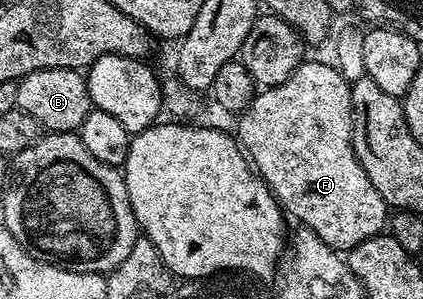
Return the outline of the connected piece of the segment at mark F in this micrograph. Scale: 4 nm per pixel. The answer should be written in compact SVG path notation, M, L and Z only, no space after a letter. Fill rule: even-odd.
M303 60L301 67L284 83L272 85L255 92L253 101L250 102L250 105L237 118L237 121L239 121L236 137L251 166L256 170L258 176L266 182L266 186L274 192L274 197L283 210L291 218L294 216L298 220L298 223L301 223L305 228L311 229L316 235L320 235L320 239L324 239L324 243L328 243L328 247L339 251L349 251L356 248L360 243L379 236L387 228L388 206L384 198L380 195L380 191L376 191L376 187L372 187L372 179L366 174L362 164L359 163L358 156L354 150L354 108L352 107L352 95L350 94L351 82L346 81L341 71L333 64L325 65L322 61L310 60Z

